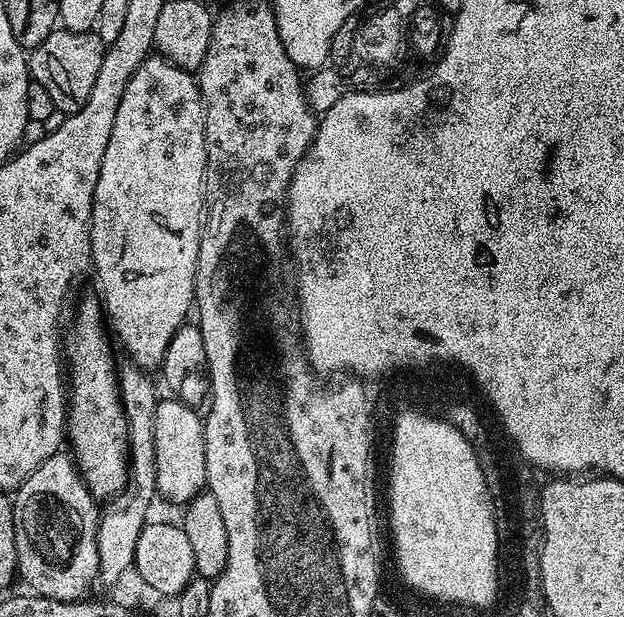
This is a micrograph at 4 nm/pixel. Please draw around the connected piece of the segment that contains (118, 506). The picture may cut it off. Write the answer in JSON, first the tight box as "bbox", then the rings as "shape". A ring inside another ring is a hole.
{"bbox":[97,365,159,583],"shape":[[[136,365],[122,366],[119,371],[121,384],[121,403],[125,407],[125,418],[129,420],[129,457],[131,460],[131,482],[120,495],[104,504],[97,525],[97,548],[99,549],[99,569],[97,574],[100,582],[117,583],[125,570],[133,567],[135,545],[139,541],[139,533],[145,528],[149,515],[149,502],[157,495],[157,470],[155,469],[155,409],[159,402],[157,387],[148,370]]]}

